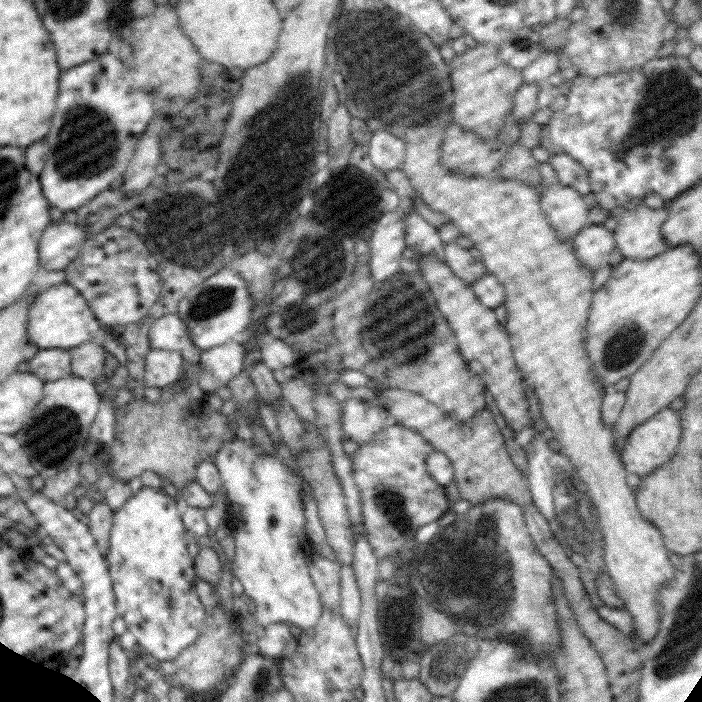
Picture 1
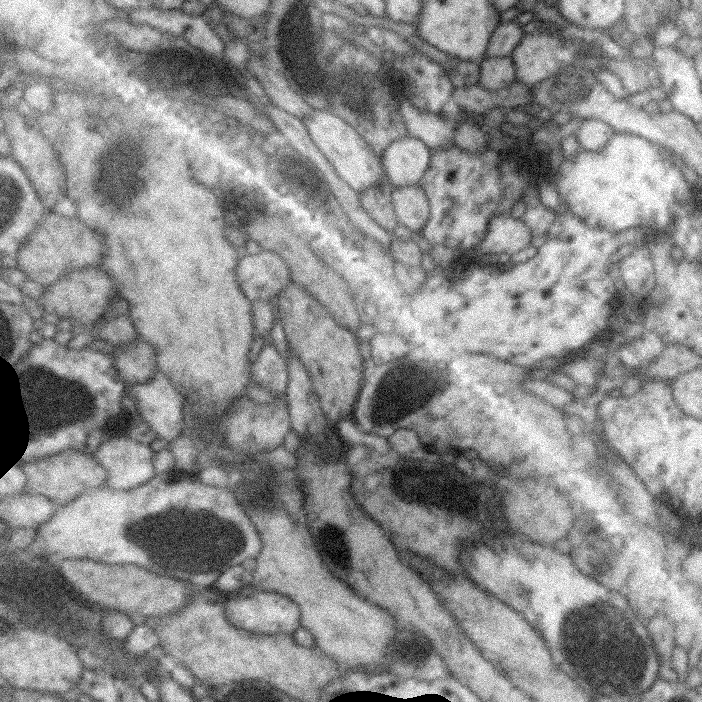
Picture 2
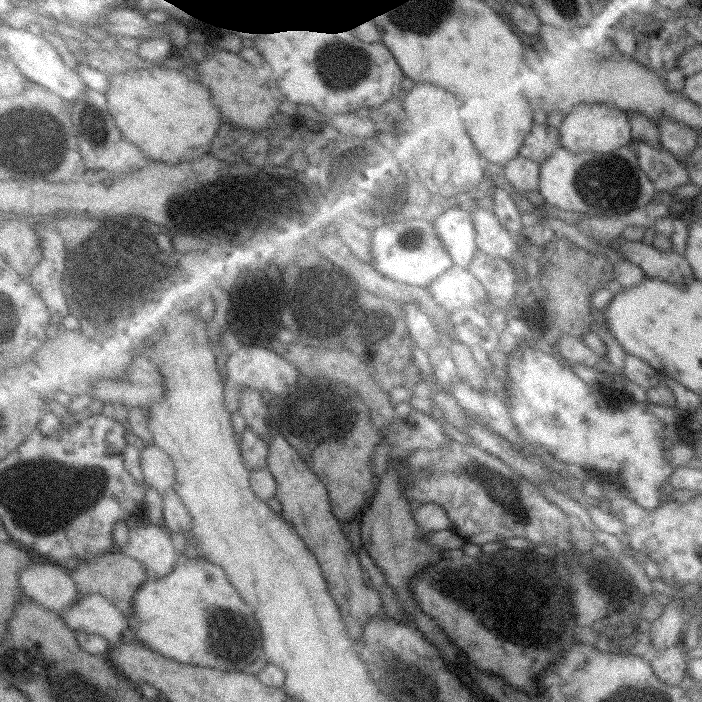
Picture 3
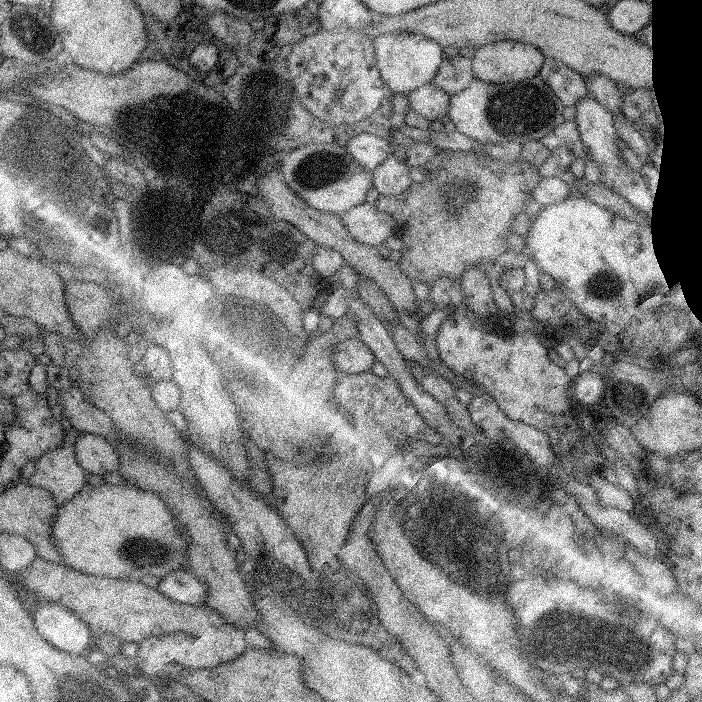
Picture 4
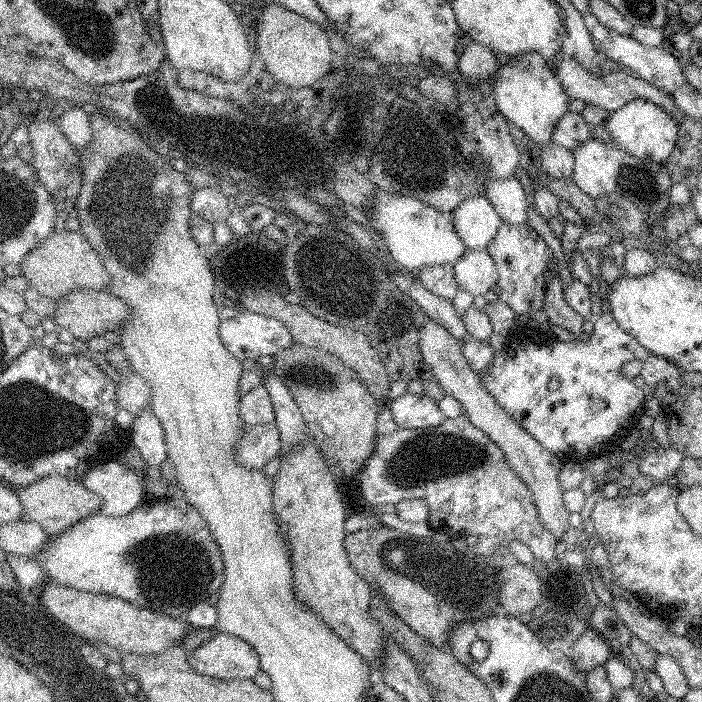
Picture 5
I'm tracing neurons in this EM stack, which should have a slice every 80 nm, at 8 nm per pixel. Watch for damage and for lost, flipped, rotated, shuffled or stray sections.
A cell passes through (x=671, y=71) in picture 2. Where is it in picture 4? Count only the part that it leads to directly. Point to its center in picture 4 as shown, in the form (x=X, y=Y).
(x=569, y=85)

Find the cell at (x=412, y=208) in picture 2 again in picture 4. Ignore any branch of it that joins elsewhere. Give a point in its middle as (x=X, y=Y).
(x=367, y=223)

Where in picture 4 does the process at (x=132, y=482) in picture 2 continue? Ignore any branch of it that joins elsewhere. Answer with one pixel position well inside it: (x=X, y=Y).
(x=60, y=472)

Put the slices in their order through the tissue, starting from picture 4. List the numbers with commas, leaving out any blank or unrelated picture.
4, 1, 3, 5, 2

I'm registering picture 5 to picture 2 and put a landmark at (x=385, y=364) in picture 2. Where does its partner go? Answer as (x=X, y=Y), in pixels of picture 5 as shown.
(x=404, y=431)

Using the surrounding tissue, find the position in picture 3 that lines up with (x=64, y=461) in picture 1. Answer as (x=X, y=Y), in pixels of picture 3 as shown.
(x=629, y=207)

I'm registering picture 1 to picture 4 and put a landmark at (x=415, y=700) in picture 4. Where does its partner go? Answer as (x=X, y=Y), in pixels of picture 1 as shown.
(x=642, y=624)

